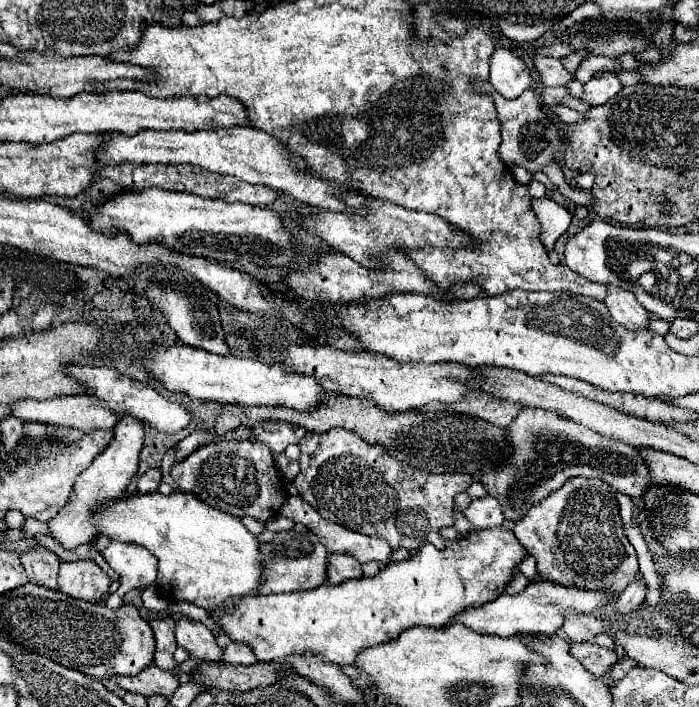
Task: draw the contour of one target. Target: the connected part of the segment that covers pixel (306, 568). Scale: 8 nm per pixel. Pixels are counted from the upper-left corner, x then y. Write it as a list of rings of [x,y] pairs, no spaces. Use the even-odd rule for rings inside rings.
[[[296,524],[288,532],[278,532],[274,538],[260,546],[262,554],[262,570],[264,570],[264,584],[258,588],[258,594],[276,594],[276,592],[302,592],[322,586],[326,582],[326,548],[316,538],[316,534],[308,532],[306,526]]]

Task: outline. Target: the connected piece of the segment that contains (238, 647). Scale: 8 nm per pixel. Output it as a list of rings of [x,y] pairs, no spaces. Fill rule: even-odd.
[[[226,634],[218,636],[218,644],[224,650],[224,662],[228,662],[228,664],[250,666],[250,664],[258,662],[254,650],[248,644],[238,644],[238,642],[230,640],[230,636],[226,636]]]

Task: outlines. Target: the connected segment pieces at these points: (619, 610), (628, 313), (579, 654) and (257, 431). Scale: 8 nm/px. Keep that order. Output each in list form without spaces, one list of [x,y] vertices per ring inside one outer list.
[[[642,582],[628,584],[626,590],[616,598],[614,612],[620,616],[632,616],[632,612],[636,612],[636,606],[644,602],[644,596],[646,596],[646,586]]]
[[[608,284],[608,294],[606,294],[604,302],[606,302],[612,318],[616,322],[620,322],[622,326],[626,326],[628,330],[640,330],[640,328],[648,326],[650,316],[640,306],[640,302],[636,300],[636,296],[632,292]]]
[[[570,642],[570,652],[594,676],[604,676],[608,672],[608,668],[612,664],[616,664],[616,660],[618,660],[616,652],[600,648],[596,644],[586,644],[586,642],[584,644]]]
[[[258,422],[250,428],[256,440],[264,442],[272,452],[284,452],[288,444],[298,444],[304,436],[300,426],[292,426],[288,422]]]

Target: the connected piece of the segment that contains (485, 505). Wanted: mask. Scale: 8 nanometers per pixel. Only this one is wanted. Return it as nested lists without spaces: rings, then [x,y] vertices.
[[[484,496],[484,498],[472,500],[462,510],[462,514],[476,530],[496,528],[496,526],[502,526],[502,522],[504,522],[504,514],[500,510],[500,504],[492,496]]]

